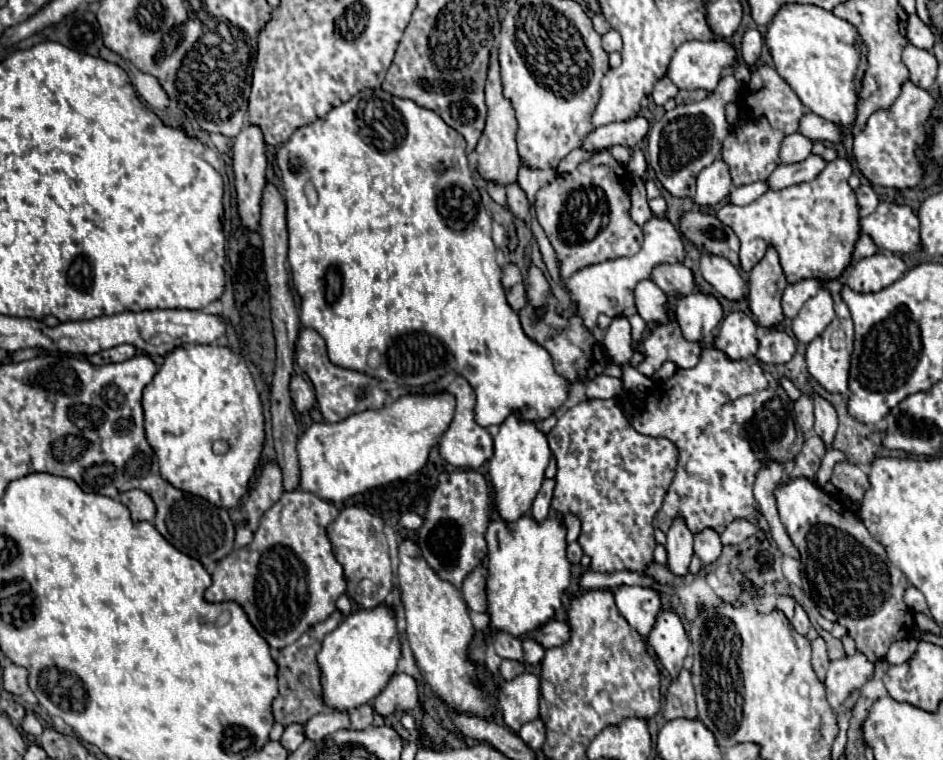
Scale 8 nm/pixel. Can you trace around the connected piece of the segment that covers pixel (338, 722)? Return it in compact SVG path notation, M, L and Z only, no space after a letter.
M322 712L318 716L312 716L308 722L306 722L306 738L310 740L322 740L326 738L328 734L334 734L336 730L342 730L342 728L348 728L350 726L350 720L348 720L348 714L344 712Z

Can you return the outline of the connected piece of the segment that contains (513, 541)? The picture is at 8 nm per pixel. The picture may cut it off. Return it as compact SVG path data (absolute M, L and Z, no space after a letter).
M522 516L514 524L504 524L500 518L492 518L486 530L486 542L488 542L488 580L486 580L486 600L488 600L488 616L490 624L486 628L486 634L498 632L510 632L512 636L526 636L532 630L538 630L542 624L546 624L562 606L562 594L570 584L570 562L566 558L566 528L562 526L560 518L550 520L546 518L542 524L534 522L532 516Z

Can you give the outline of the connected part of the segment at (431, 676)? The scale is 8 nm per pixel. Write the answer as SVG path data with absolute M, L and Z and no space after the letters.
M404 538L398 546L400 566L396 572L400 598L404 604L406 616L406 636L416 658L420 672L426 676L432 690L438 698L456 712L472 712L478 716L492 714L492 698L498 688L494 688L492 696L484 696L474 684L472 678L478 670L468 660L468 644L474 634L474 626L468 616L466 602L462 592L454 588L454 584L442 580L428 564L422 560L422 550L412 538Z

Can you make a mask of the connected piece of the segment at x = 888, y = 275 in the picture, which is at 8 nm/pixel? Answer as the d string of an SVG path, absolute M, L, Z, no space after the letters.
M874 254L846 268L846 284L854 292L880 292L896 282L904 270L906 264L896 254Z

